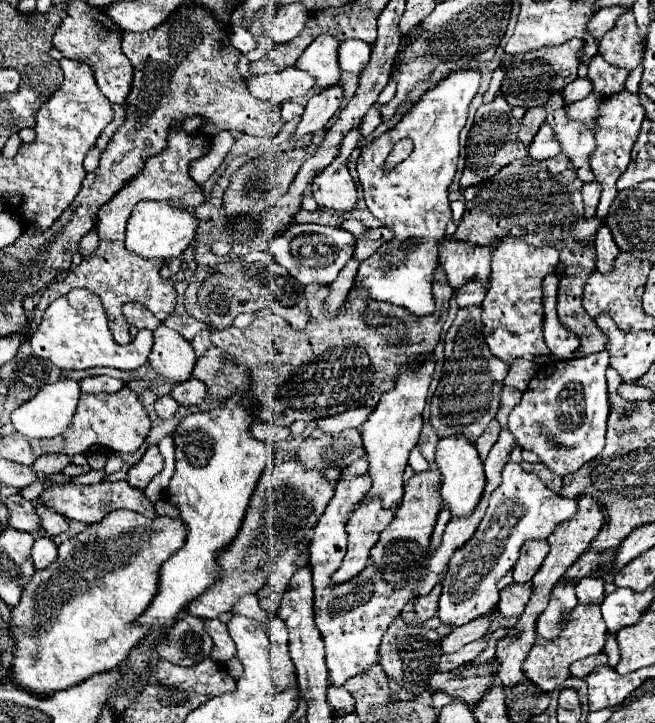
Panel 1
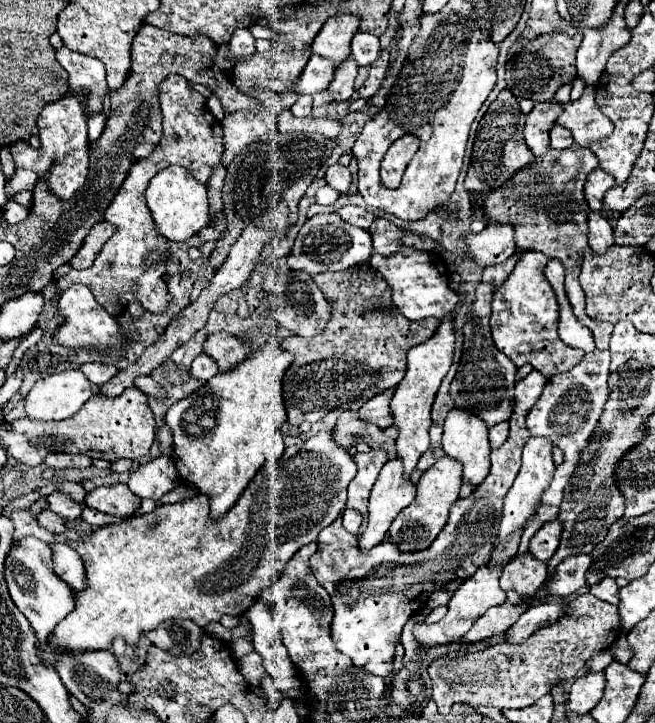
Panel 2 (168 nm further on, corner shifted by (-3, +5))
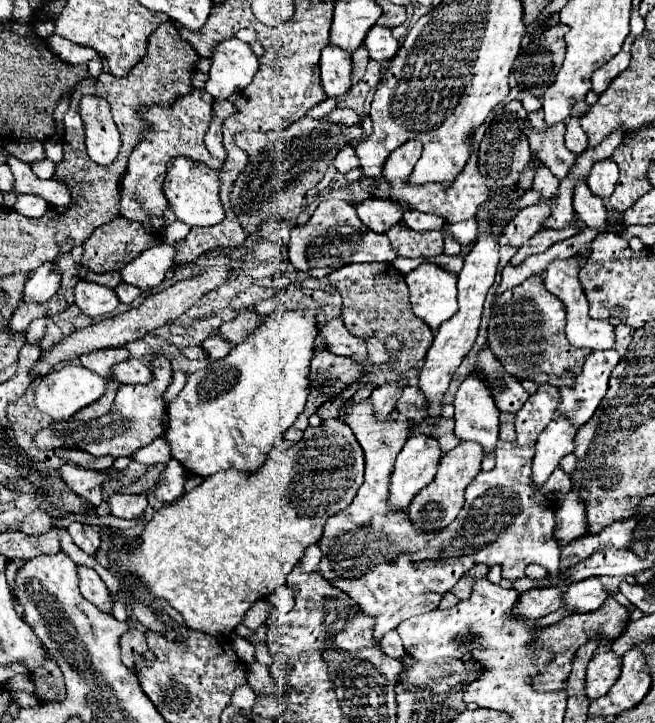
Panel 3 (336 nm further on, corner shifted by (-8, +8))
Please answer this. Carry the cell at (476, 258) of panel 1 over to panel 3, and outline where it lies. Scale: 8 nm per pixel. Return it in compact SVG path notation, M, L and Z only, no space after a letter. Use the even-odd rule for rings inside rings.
M534 204L520 210L504 228L504 236L508 238L508 244L520 248L542 228L542 222L548 214L550 214L550 208L546 208L544 204Z

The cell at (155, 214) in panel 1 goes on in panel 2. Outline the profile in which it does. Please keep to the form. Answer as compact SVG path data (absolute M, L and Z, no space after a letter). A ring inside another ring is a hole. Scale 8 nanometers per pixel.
M169 165L157 173L145 193L147 205L153 213L157 231L169 241L185 241L209 225L209 203L207 203L207 185L201 185L185 167Z

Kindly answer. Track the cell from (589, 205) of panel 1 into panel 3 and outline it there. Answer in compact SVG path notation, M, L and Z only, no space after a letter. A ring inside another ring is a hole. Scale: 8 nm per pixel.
M604 160L594 164L586 182L592 194L606 200L614 192L614 186L618 182L618 164L614 160Z

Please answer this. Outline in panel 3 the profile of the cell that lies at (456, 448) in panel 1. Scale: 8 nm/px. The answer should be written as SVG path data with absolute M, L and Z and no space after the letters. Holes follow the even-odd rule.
M470 374L454 398L454 434L458 440L478 442L484 452L494 452L498 442L498 408L490 400L490 390L478 376Z

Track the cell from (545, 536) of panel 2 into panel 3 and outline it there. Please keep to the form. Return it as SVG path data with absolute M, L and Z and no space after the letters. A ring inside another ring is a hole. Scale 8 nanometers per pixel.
M574 492L566 494L566 498L554 508L556 514L556 528L554 528L554 540L560 546L566 546L580 536L586 534L586 516L582 510L582 502Z

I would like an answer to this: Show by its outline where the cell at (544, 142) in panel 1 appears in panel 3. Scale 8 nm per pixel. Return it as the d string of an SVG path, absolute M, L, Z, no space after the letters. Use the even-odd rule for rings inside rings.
M570 118L568 124L566 124L566 134L564 134L564 142L566 142L566 148L574 154L580 154L586 150L588 146L588 140L586 140L586 134L582 132L580 124L578 124L578 118Z

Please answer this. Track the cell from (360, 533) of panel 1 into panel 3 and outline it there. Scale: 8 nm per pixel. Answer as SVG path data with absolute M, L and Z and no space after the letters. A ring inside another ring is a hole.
M414 434L408 438L396 456L394 470L390 474L388 504L394 512L408 508L416 492L432 482L440 456L442 452L436 438L424 434Z

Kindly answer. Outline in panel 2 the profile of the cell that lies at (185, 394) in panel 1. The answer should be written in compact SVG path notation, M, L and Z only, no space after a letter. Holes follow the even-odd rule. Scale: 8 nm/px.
M199 353L191 363L191 375L199 381L209 381L217 371L219 371L217 363L213 359L209 359L209 355L205 355L205 353Z

